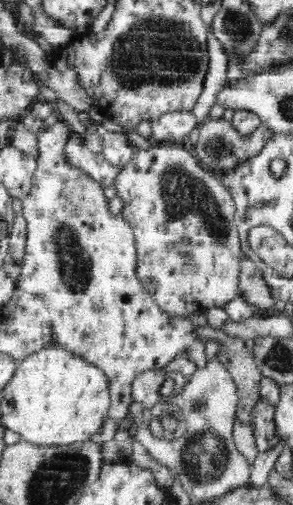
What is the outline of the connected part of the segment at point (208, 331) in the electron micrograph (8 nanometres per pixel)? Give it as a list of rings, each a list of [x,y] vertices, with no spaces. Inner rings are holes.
[[[208,324],[204,328],[194,327],[193,330],[196,339],[203,344],[210,340],[217,341],[219,345],[217,357],[225,364],[236,381],[236,394],[239,396],[236,420],[241,424],[249,424],[251,411],[260,399],[259,381],[262,376],[255,363],[253,350],[247,349],[245,340],[239,337],[229,337]]]

